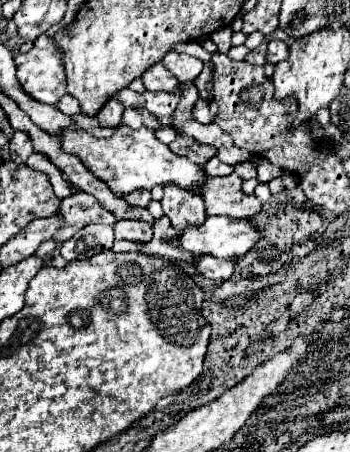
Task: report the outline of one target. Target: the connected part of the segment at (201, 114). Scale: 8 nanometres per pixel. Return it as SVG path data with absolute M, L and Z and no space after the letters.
M199 98L194 107L192 114L194 118L202 124L210 124L212 117L209 111L209 101Z

